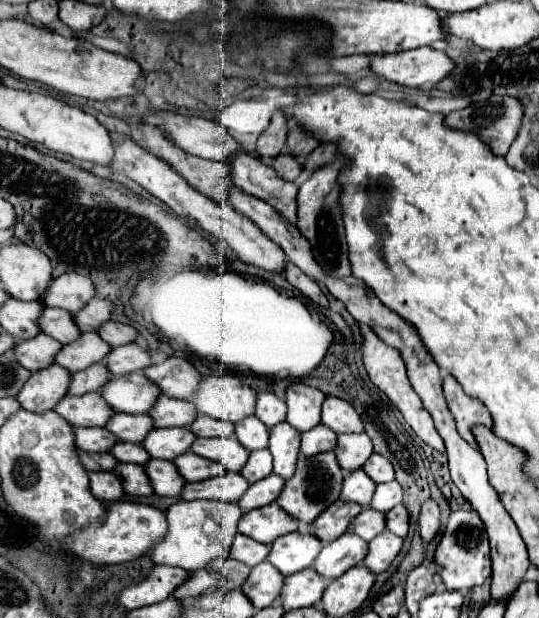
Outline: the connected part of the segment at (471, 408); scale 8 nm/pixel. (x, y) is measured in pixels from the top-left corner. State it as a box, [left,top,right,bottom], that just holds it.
[444,376,492,446]

